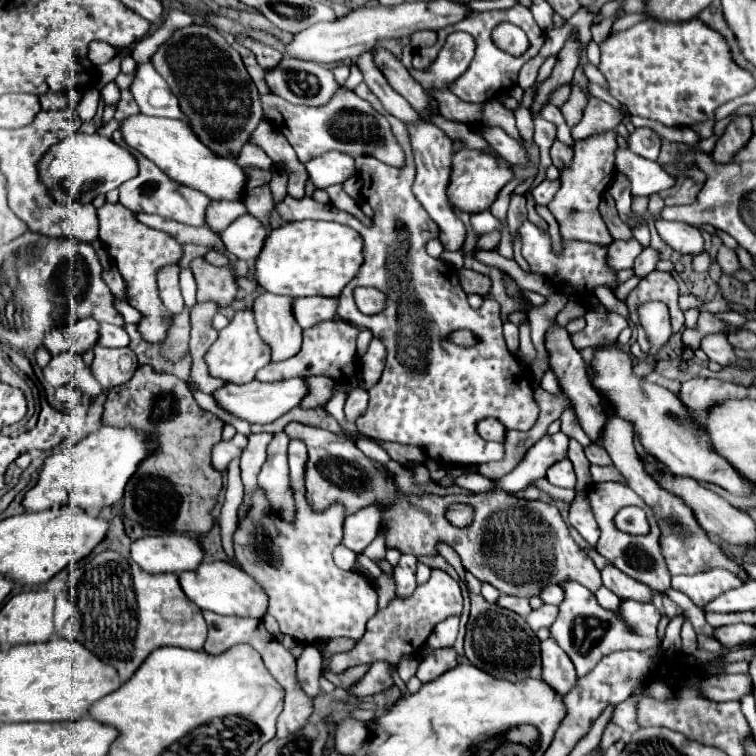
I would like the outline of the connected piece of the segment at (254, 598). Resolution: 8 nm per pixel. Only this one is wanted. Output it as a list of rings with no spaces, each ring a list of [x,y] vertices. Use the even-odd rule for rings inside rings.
[[[222,560],[202,562],[196,570],[186,570],[180,574],[180,586],[186,592],[186,596],[202,610],[226,616],[250,616],[250,618],[262,618],[266,614],[264,590],[258,584],[254,584],[254,580],[240,566],[232,562],[222,562]]]

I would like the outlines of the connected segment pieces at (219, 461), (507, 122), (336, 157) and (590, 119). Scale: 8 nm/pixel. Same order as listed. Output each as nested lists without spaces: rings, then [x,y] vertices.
[[[236,434],[232,440],[222,440],[214,446],[212,450],[212,464],[218,468],[218,470],[226,470],[228,464],[234,460],[234,458],[240,458],[242,450],[246,448],[248,444],[248,438],[244,434]]]
[[[488,100],[484,104],[484,124],[486,126],[500,126],[506,130],[506,134],[510,134],[512,138],[522,143],[516,124],[514,124],[514,114],[510,110],[506,110],[498,100]]]
[[[326,152],[306,164],[310,180],[316,188],[326,188],[332,184],[342,184],[350,176],[356,174],[354,158],[346,156],[346,152]]]
[[[588,94],[588,104],[584,110],[582,120],[572,128],[572,138],[582,140],[592,136],[594,132],[602,132],[608,128],[616,128],[622,120],[622,112],[612,108],[608,102]]]

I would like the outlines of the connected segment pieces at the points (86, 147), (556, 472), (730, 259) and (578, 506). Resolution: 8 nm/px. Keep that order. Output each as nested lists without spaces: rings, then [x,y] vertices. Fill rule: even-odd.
[[[76,132],[54,144],[38,162],[38,172],[48,192],[58,202],[92,202],[94,196],[120,188],[138,174],[138,160],[132,152],[100,134]]]
[[[564,458],[564,460],[560,460],[558,464],[550,466],[546,478],[548,478],[550,484],[554,484],[554,486],[574,490],[574,480],[576,480],[576,476],[574,476],[574,466],[570,464],[568,458]]]
[[[726,246],[720,248],[716,260],[718,260],[718,264],[722,266],[722,272],[724,272],[724,274],[736,274],[738,270],[742,270],[742,264],[740,264],[736,252],[730,250],[730,248],[726,248]]]
[[[578,492],[570,502],[568,520],[588,544],[596,546],[600,532],[598,532],[598,524],[594,524],[594,514],[590,512],[590,504],[586,504],[586,492]]]

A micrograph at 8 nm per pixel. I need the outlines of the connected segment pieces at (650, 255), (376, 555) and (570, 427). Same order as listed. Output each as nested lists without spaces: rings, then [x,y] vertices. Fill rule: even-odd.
[[[648,246],[648,248],[636,258],[636,262],[634,262],[634,272],[636,272],[640,278],[644,278],[648,272],[652,272],[652,270],[656,268],[658,260],[660,260],[660,252],[658,252],[656,248]]]
[[[380,532],[378,534],[378,538],[362,552],[364,556],[368,556],[370,560],[382,560],[384,558],[384,554],[386,554],[386,544],[384,544],[384,534]]]
[[[566,410],[566,412],[560,416],[560,420],[562,420],[562,432],[564,432],[564,434],[568,434],[570,438],[576,438],[584,448],[592,444],[590,438],[584,436],[582,428],[580,428],[578,422],[574,420],[574,410]]]

